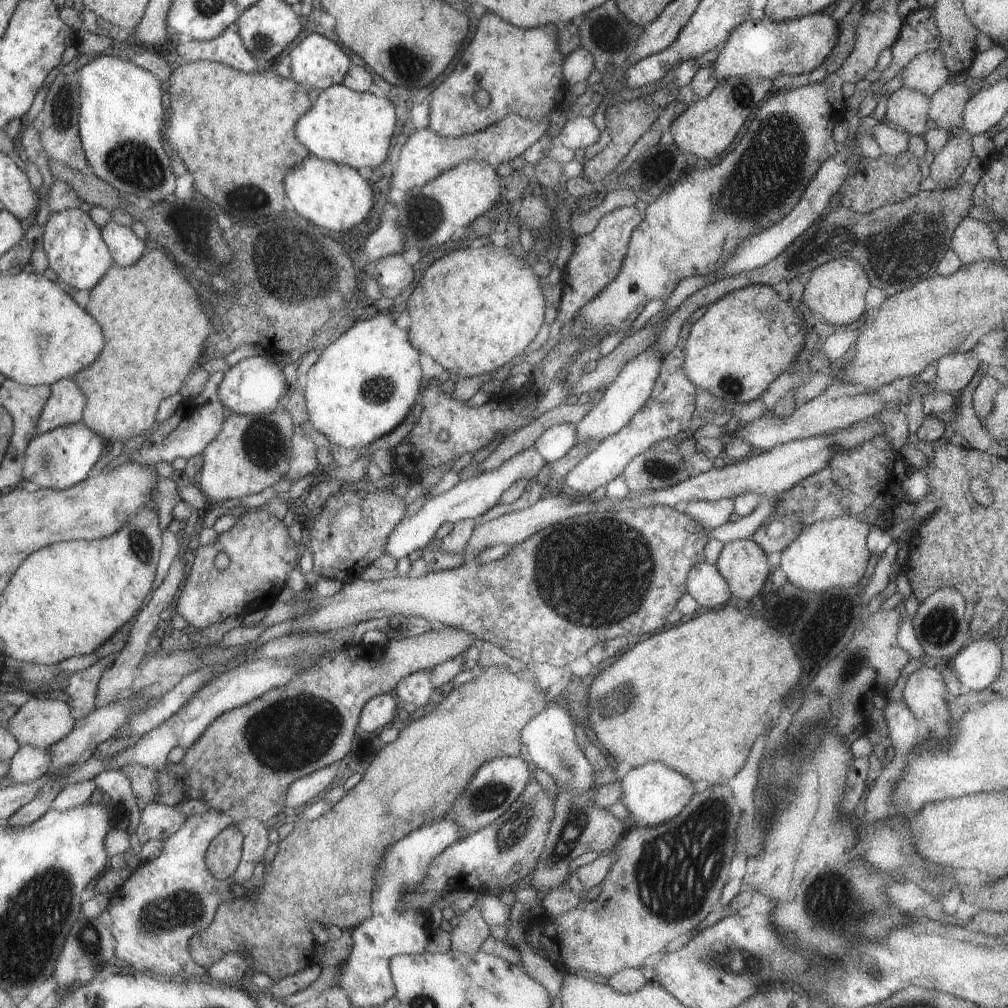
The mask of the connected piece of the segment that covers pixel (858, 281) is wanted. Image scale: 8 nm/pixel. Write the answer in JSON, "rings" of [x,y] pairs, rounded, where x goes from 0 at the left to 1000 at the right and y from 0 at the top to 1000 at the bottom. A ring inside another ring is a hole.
{"rings":[[[826,257],[799,274],[793,303],[813,312],[822,322],[840,322],[849,318],[858,308],[857,293],[863,282],[856,266],[845,257]]]}

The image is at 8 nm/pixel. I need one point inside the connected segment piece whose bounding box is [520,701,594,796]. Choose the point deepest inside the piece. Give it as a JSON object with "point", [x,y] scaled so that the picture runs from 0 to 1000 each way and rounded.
{"point":[544,733]}

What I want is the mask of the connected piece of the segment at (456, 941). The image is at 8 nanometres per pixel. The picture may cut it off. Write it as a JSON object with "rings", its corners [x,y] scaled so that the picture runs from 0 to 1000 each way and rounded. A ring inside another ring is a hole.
{"rings":[[[467,899],[454,909],[454,916],[446,924],[446,940],[458,945],[470,945],[476,942],[477,936],[485,929],[485,918],[479,913],[477,903]]]}

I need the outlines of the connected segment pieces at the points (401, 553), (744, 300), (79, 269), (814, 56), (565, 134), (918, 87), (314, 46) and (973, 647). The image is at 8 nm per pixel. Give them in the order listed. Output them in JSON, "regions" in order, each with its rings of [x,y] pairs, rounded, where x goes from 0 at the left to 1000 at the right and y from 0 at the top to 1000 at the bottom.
{"regions":[[[[525,442],[511,449],[505,456],[499,457],[497,462],[491,466],[477,466],[473,472],[465,475],[457,475],[449,484],[436,490],[436,492],[425,493],[419,497],[418,504],[410,512],[398,514],[383,533],[381,548],[395,557],[398,553],[404,553],[410,546],[423,544],[431,540],[431,530],[439,518],[451,518],[465,515],[472,518],[476,511],[493,500],[497,488],[507,482],[512,476],[528,476],[541,460],[537,450],[530,442]]],[[[744,283],[725,290],[707,303],[701,304],[699,312],[688,319],[679,340],[678,367],[691,385],[728,403],[735,402],[755,394],[763,380],[773,371],[780,369],[783,362],[790,358],[798,341],[798,332],[798,324],[791,313],[788,302],[777,299],[763,284]]],[[[77,206],[51,212],[44,224],[42,247],[47,263],[66,284],[89,288],[111,264],[110,254],[100,235],[99,226]]],[[[812,13],[777,21],[740,18],[725,30],[719,46],[705,63],[706,75],[711,81],[735,75],[767,80],[773,73],[788,76],[804,72],[824,53],[831,36],[829,24],[820,14]]],[[[571,116],[561,121],[552,136],[552,142],[567,150],[579,149],[590,143],[594,135],[595,131],[590,127],[587,118]]],[[[931,48],[910,54],[893,67],[893,72],[895,85],[921,96],[939,82],[942,74],[936,62],[936,52]]],[[[316,34],[303,36],[287,52],[287,60],[289,78],[315,91],[337,83],[348,66],[346,58],[338,52],[334,41],[328,42]]],[[[983,633],[961,636],[940,656],[957,685],[972,686],[987,675],[992,666],[993,645]]]]}

